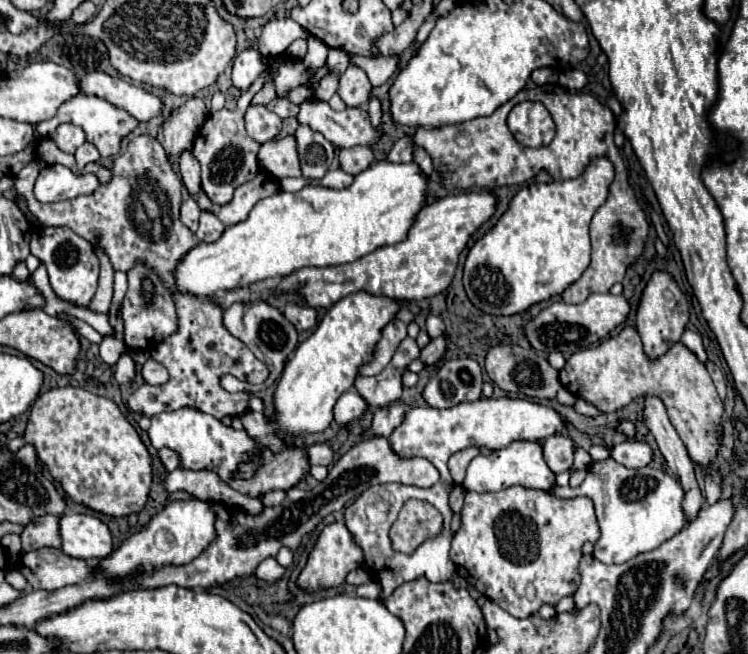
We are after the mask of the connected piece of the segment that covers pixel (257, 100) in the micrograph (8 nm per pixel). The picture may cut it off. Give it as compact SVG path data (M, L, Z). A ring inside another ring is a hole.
M270 73L270 75L268 75L268 79L266 79L264 87L253 97L251 101L252 105L266 105L277 97L273 79L274 75Z

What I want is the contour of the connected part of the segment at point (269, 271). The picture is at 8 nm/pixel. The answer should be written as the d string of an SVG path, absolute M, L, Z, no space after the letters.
M378 161L354 177L354 183L346 189L330 189L322 185L306 185L298 193L280 191L256 203L250 217L234 227L226 227L218 243L198 243L194 251L182 259L176 267L176 283L180 291L188 291L198 297L214 295L218 289L228 291L244 287L268 277L290 275L302 267L328 267L352 263L378 247L396 245L408 237L420 209L426 205L428 177L420 171L418 163L388 163Z

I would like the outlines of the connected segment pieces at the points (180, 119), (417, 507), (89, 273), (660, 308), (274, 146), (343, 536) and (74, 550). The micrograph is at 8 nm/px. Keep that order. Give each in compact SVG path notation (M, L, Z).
M188 99L164 121L156 139L164 147L168 159L176 159L184 151L190 151L198 129L206 121L206 115L208 111L202 99Z
M420 499L406 501L394 527L390 529L392 547L400 553L414 553L426 539L438 537L442 531L440 511Z
M40 227L30 241L30 253L40 259L50 275L50 285L58 299L72 303L76 307L88 307L98 285L98 257L92 251L92 245L86 243L80 235L70 231L68 227Z
M654 273L650 283L644 289L644 295L636 313L636 329L642 337L644 353L648 355L648 359L662 357L674 343L678 343L688 319L690 319L690 311L688 311L686 295L680 291L680 287L672 281L668 273Z
M294 137L274 139L274 143L264 143L258 153L258 161L264 171L272 177L302 177L296 141Z
M332 523L328 525L322 535L318 537L318 543L314 547L314 551L308 557L306 567L302 569L298 583L304 589L318 589L318 587L336 587L340 583L344 583L346 575L350 571L354 571L356 567L360 567L364 563L364 551L362 547L356 543L356 539L352 537L352 533L346 529L344 523Z
M64 515L60 519L62 551L78 559L104 559L114 551L112 533L96 515Z

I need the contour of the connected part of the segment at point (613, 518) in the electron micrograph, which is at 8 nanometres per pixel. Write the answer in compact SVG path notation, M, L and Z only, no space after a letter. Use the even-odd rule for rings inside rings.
M604 459L590 465L588 475L580 487L572 489L554 485L550 493L560 499L586 495L594 501L600 525L600 539L594 545L594 557L602 563L626 563L640 553L652 551L682 531L688 523L688 517L682 509L684 489L674 475L666 473L666 469L628 469L614 459Z

